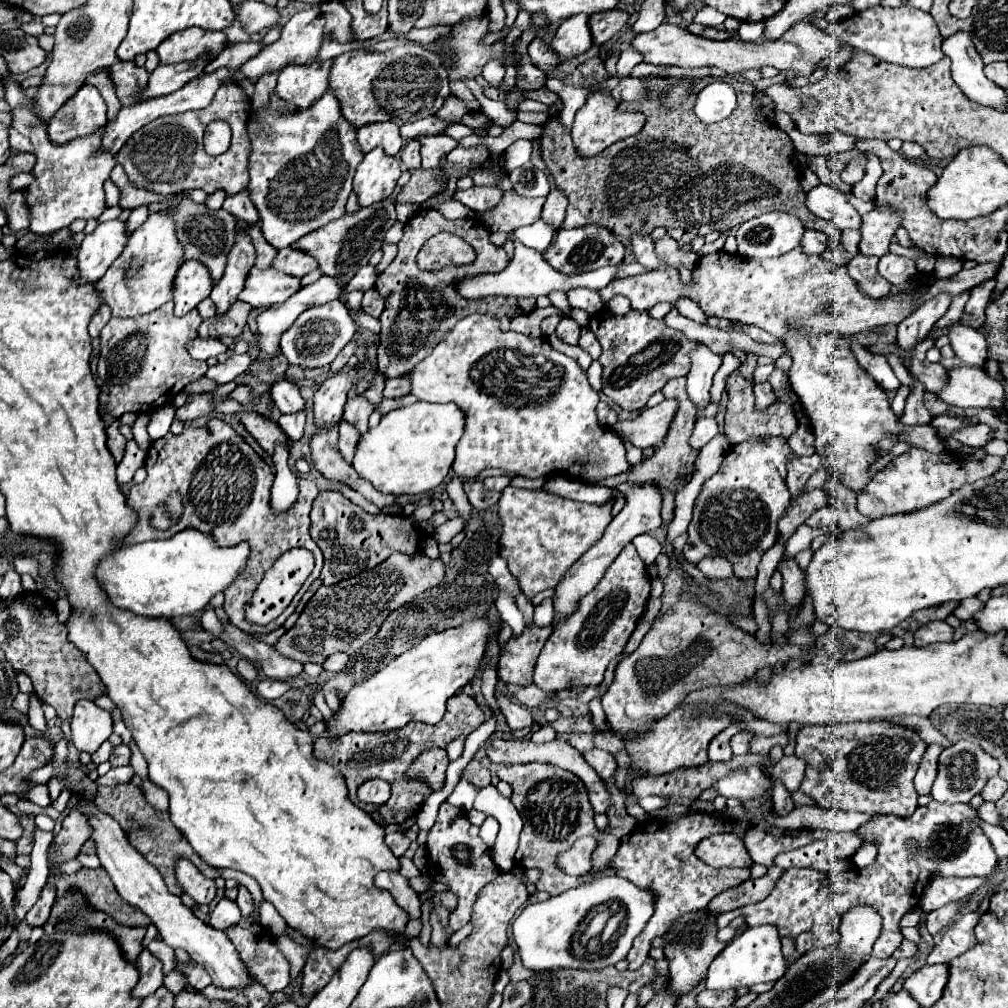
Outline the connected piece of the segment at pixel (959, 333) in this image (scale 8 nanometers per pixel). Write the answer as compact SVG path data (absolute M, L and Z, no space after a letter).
M951 326L949 332L951 348L955 350L955 356L969 364L969 366L983 366L987 360L987 340L983 332L967 328L967 326Z

